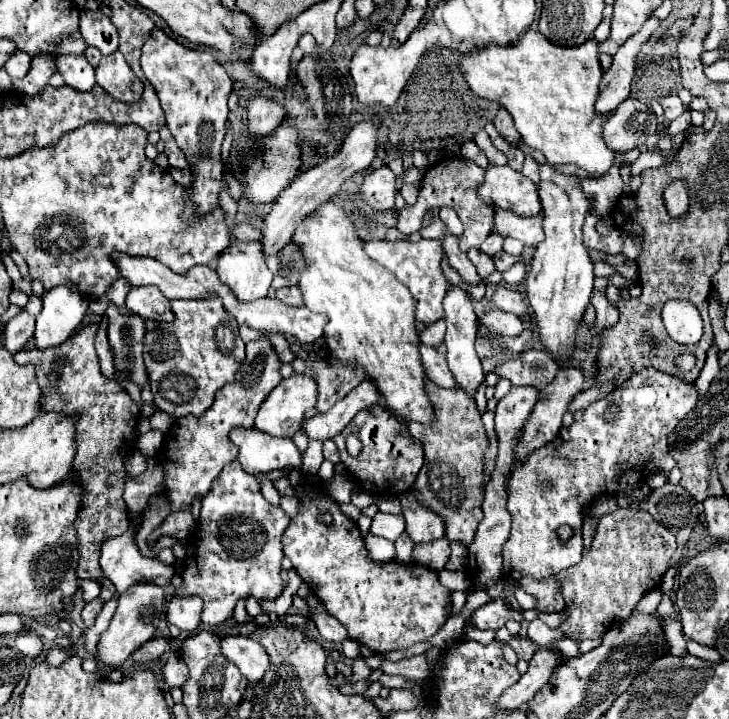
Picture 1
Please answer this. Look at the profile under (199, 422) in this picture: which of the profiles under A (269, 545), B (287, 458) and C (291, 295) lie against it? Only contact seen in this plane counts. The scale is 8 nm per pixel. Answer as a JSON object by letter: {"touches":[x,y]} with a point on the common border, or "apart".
{"A":{"touches":[217,476]},"B":{"touches":[234,443]},"C":"apart"}

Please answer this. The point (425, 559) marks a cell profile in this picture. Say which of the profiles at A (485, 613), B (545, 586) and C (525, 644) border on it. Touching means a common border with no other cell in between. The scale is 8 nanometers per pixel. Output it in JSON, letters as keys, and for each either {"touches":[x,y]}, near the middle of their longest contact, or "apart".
{"A":"apart","B":"apart","C":"apart"}

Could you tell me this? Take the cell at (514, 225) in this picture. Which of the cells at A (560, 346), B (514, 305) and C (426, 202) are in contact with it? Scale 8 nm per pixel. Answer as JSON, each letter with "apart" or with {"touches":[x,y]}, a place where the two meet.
{"A":{"touches":[542,228]},"B":"apart","C":{"touches":[494,221]}}

